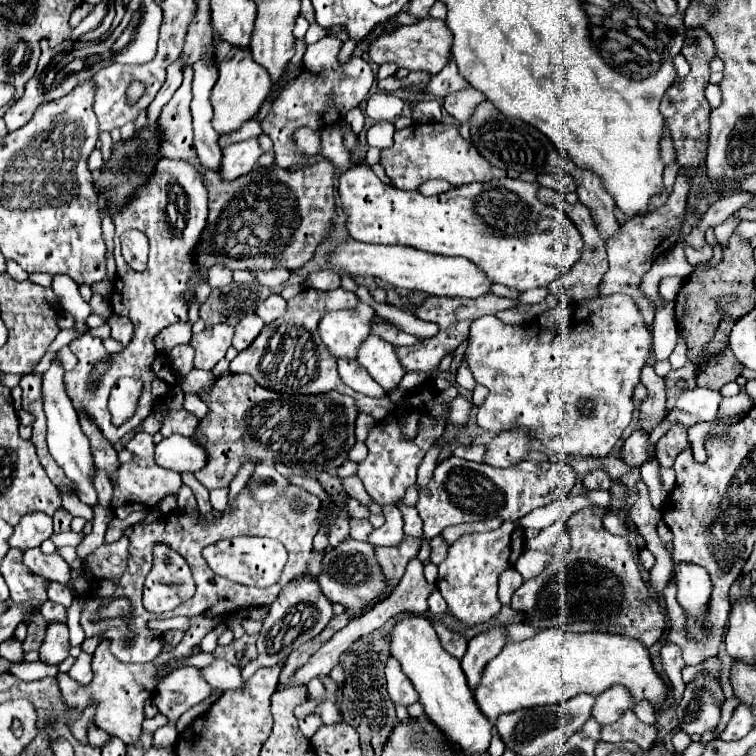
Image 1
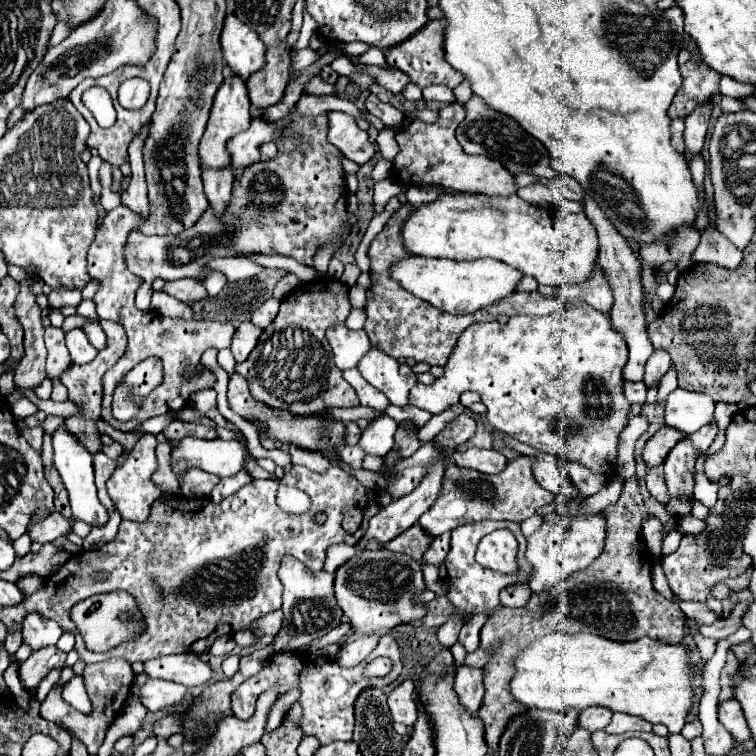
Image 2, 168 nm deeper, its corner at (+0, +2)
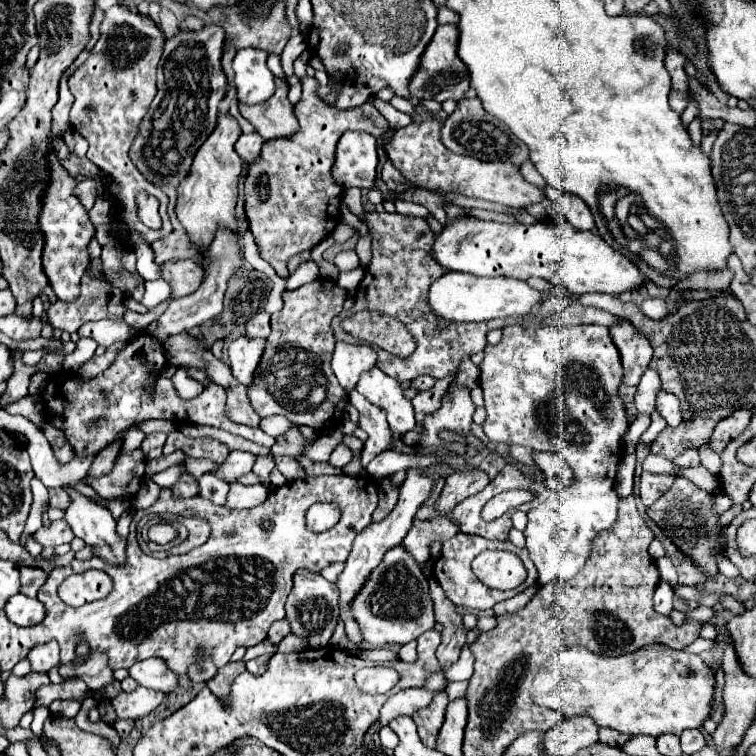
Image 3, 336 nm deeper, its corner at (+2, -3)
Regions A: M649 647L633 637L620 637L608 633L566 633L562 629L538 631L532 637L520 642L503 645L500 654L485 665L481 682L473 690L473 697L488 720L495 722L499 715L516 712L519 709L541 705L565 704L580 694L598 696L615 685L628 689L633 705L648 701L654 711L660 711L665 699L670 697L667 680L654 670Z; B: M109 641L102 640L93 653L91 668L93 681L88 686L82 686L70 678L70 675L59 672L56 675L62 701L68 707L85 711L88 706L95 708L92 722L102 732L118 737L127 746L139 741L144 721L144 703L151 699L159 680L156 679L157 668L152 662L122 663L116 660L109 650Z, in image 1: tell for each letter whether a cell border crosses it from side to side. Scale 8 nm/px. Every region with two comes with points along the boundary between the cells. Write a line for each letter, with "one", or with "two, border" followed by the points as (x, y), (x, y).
A: one
B: one

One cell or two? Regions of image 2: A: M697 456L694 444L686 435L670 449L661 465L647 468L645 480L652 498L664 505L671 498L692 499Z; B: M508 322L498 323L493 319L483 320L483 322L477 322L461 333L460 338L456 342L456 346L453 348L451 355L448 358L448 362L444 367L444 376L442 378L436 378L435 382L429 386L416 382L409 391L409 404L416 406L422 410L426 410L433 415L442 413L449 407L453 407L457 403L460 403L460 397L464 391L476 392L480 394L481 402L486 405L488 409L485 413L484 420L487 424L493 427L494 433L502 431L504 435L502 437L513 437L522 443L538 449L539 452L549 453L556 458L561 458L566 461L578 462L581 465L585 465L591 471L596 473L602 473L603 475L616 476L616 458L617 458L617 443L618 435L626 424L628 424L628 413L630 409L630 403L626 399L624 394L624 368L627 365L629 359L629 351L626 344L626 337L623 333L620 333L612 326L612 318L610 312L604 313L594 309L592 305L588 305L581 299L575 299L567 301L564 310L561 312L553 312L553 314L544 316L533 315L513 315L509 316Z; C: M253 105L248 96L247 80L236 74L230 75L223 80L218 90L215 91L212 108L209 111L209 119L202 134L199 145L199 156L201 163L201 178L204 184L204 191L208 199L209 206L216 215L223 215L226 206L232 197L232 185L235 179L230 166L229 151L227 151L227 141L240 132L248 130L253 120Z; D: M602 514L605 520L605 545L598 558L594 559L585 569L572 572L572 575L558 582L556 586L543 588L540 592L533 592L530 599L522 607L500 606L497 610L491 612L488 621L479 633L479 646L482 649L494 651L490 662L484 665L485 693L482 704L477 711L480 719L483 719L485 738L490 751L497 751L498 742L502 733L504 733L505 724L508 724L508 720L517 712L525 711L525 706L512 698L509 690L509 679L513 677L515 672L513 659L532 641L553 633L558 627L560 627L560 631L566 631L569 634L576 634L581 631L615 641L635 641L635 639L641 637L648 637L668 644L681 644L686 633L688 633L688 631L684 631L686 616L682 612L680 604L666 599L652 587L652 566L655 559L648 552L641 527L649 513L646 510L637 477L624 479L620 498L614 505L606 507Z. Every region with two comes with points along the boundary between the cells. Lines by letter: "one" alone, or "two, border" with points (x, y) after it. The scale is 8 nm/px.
A: two, border (662, 465), (667, 493), (671, 497)
B: one
C: two, border (229, 166), (215, 168), (204, 166), (201, 168)
D: one

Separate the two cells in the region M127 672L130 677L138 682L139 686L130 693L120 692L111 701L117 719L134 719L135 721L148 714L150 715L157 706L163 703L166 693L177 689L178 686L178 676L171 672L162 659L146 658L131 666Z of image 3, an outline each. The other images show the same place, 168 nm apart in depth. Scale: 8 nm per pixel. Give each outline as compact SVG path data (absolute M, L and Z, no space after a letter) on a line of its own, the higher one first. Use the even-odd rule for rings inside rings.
M146 658L127 670L139 686L167 693L177 689L178 676L171 672L162 659Z
M137 686L130 693L120 692L111 704L117 714L117 719L134 719L135 721L150 715L157 706L163 703L165 697L165 693Z

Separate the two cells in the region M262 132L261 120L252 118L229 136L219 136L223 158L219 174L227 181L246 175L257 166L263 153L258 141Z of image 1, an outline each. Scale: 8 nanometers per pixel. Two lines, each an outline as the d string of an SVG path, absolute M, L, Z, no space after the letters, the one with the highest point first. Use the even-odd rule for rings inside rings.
M252 118L250 121L243 123L242 127L238 131L229 134L229 136L219 136L219 145L221 148L226 147L228 143L235 143L239 141L245 141L245 139L250 139L252 137L257 137L262 132L261 120Z
M257 137L235 143L223 148L223 158L219 174L227 181L246 175L257 166L260 156L265 153Z

